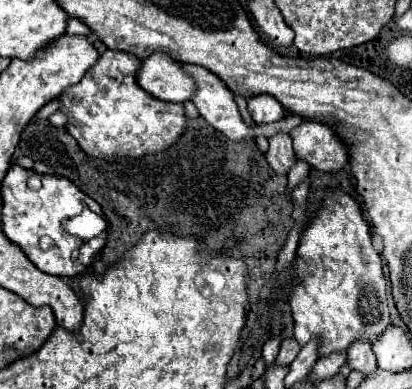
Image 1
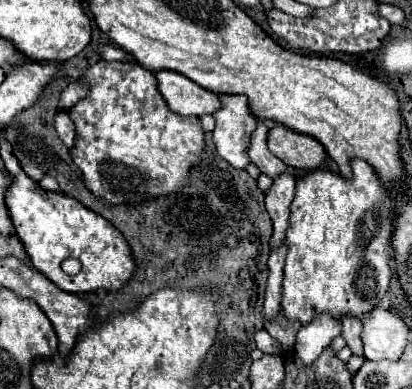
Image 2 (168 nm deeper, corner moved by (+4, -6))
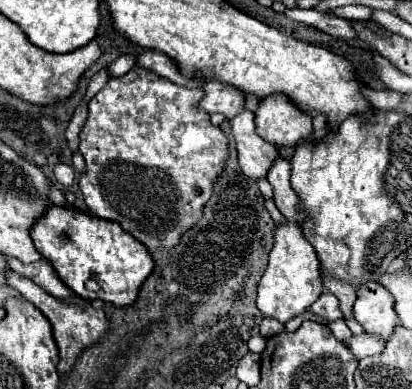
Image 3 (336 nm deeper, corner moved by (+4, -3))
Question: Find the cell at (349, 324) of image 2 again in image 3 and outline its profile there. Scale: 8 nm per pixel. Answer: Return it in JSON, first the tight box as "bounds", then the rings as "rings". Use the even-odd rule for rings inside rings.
{"bounds":[324,280,356,320],"rings":[[[324,280],[324,286],[340,300],[340,310],[346,320],[354,318],[352,306],[356,300],[356,290],[350,284],[342,284],[342,280]]]}

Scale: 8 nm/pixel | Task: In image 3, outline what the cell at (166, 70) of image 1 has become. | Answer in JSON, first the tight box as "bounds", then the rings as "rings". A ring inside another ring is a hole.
{"bounds":[196,80,246,120],"rings":[[[212,80],[212,82],[202,84],[200,88],[204,96],[196,104],[196,108],[202,112],[208,112],[208,114],[220,112],[230,120],[232,116],[236,116],[238,110],[244,108],[246,98],[242,96],[242,92],[238,92],[236,88],[230,88],[228,84],[218,84],[216,80]]]}

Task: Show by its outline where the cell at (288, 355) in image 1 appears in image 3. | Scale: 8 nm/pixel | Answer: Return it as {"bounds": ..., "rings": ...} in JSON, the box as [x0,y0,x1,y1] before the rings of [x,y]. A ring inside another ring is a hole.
{"bounds":[258,218,324,324],"rings":[[[284,218],[284,224],[276,226],[274,232],[274,248],[270,252],[270,264],[258,284],[258,308],[264,314],[264,318],[274,318],[282,324],[296,318],[298,314],[306,312],[310,304],[318,300],[318,296],[324,290],[320,272],[318,272],[318,256],[306,240],[302,240],[302,232],[298,228],[298,222]]]}

